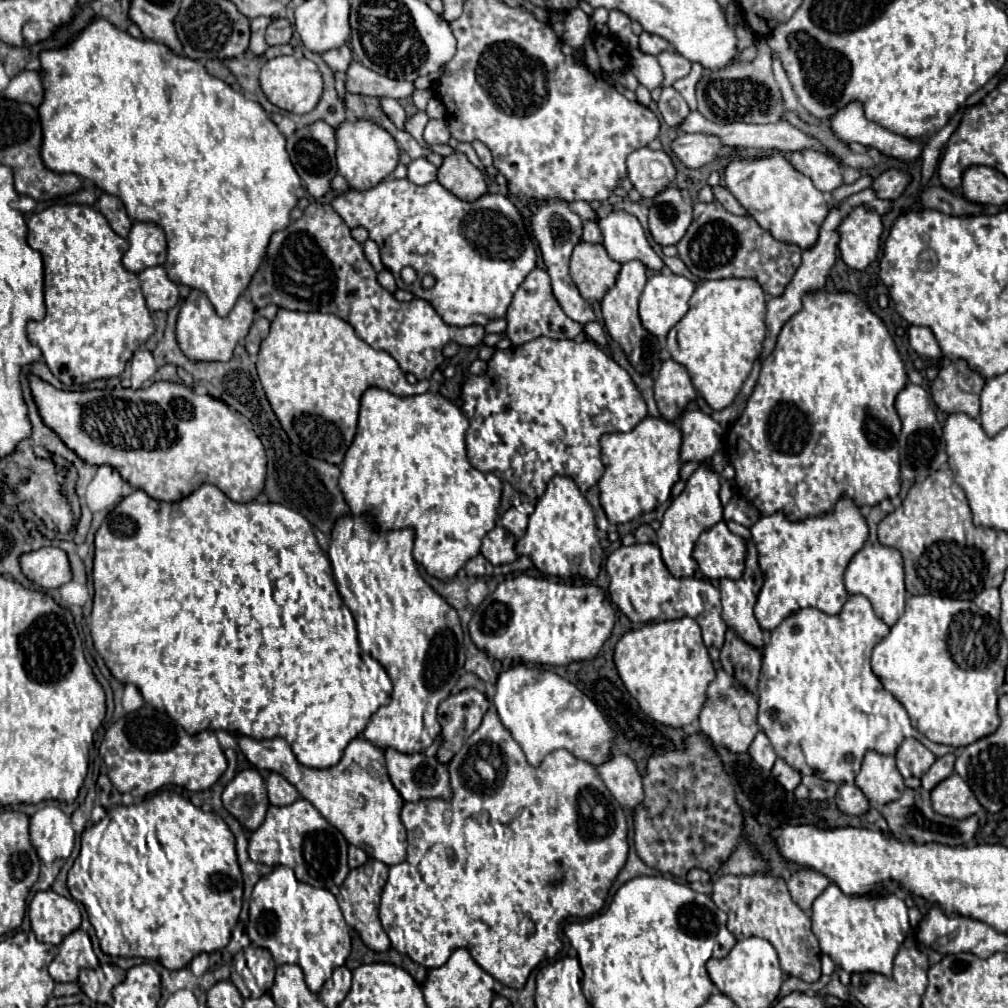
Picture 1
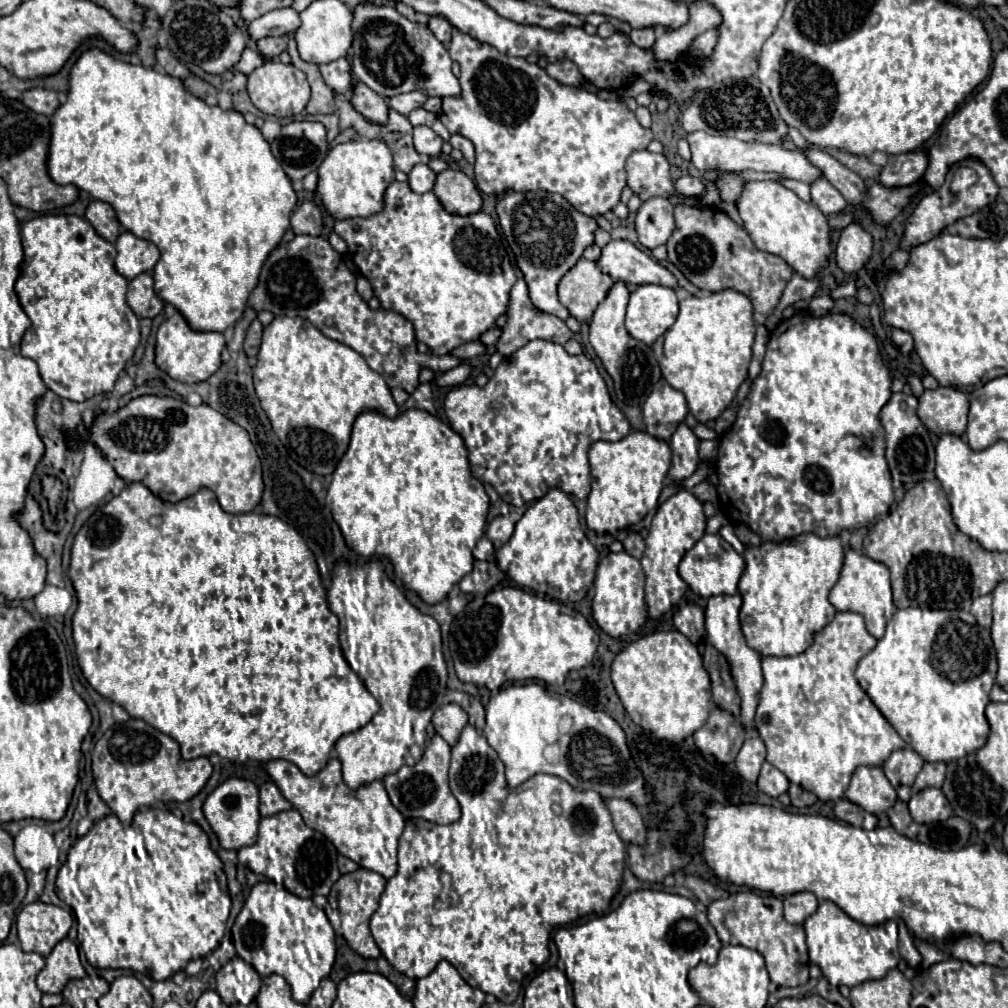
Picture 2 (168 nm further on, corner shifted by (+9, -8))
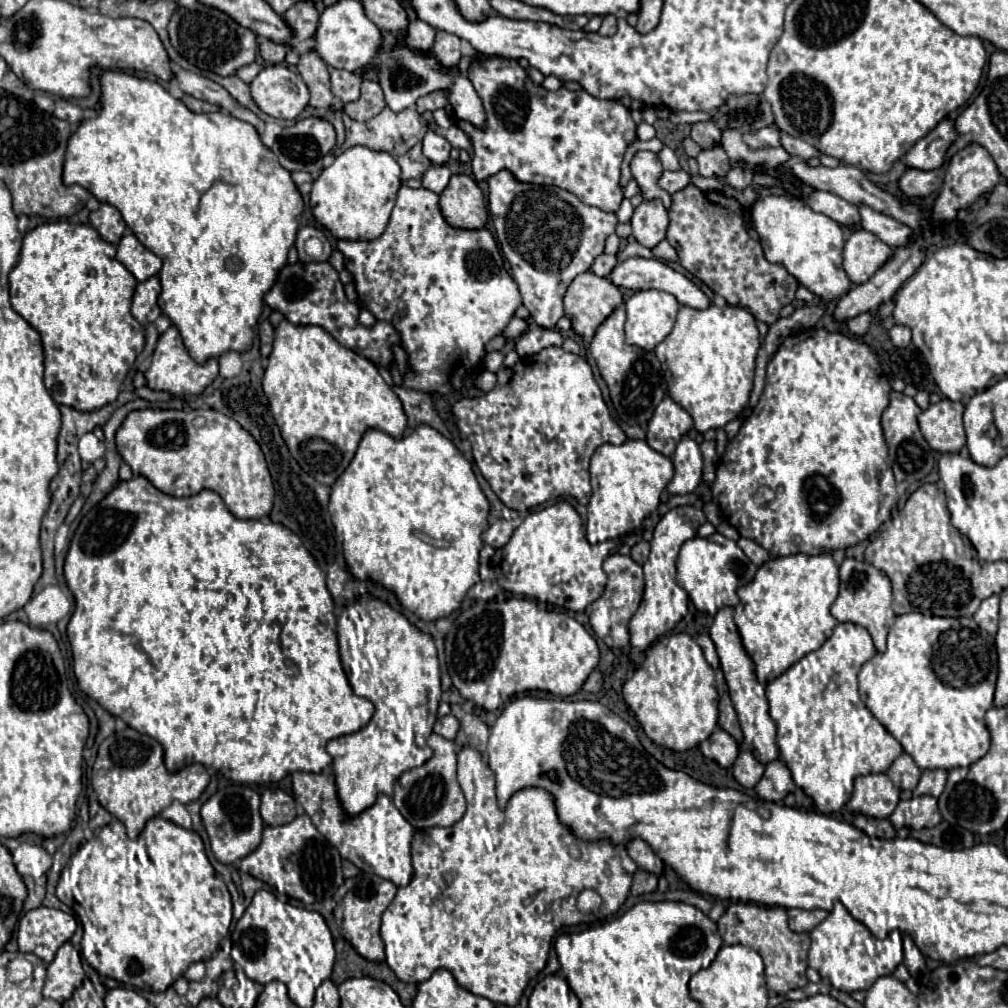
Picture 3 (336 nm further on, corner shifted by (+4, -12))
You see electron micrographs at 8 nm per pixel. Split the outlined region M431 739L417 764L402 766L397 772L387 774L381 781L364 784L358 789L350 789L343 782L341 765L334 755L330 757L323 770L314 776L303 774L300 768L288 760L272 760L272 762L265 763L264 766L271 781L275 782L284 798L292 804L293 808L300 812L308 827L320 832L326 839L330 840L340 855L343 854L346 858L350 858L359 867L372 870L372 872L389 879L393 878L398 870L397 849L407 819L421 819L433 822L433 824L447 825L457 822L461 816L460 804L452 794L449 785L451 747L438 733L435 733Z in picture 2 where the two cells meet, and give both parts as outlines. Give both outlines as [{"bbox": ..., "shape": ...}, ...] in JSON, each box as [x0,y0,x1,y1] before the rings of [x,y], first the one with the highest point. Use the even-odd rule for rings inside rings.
[{"bbox":[383,733,461,824],"shape":[[[438,733],[427,743],[421,760],[412,766],[402,766],[397,772],[387,774],[383,782],[390,802],[405,819],[421,819],[433,824],[452,824],[461,816],[461,807],[449,785],[451,747]]]},{"bbox":[264,755,407,879],"shape":[[[334,755],[330,757],[323,770],[314,776],[303,774],[300,768],[288,760],[272,760],[272,762],[265,763],[264,766],[271,781],[275,782],[284,798],[292,804],[293,808],[300,812],[306,825],[330,840],[340,855],[343,854],[346,858],[356,862],[359,867],[372,870],[384,878],[389,879],[396,875],[398,870],[397,849],[407,819],[390,802],[383,782],[373,781],[371,784],[360,786],[358,789],[348,788],[348,785],[343,782],[340,762]]]}]

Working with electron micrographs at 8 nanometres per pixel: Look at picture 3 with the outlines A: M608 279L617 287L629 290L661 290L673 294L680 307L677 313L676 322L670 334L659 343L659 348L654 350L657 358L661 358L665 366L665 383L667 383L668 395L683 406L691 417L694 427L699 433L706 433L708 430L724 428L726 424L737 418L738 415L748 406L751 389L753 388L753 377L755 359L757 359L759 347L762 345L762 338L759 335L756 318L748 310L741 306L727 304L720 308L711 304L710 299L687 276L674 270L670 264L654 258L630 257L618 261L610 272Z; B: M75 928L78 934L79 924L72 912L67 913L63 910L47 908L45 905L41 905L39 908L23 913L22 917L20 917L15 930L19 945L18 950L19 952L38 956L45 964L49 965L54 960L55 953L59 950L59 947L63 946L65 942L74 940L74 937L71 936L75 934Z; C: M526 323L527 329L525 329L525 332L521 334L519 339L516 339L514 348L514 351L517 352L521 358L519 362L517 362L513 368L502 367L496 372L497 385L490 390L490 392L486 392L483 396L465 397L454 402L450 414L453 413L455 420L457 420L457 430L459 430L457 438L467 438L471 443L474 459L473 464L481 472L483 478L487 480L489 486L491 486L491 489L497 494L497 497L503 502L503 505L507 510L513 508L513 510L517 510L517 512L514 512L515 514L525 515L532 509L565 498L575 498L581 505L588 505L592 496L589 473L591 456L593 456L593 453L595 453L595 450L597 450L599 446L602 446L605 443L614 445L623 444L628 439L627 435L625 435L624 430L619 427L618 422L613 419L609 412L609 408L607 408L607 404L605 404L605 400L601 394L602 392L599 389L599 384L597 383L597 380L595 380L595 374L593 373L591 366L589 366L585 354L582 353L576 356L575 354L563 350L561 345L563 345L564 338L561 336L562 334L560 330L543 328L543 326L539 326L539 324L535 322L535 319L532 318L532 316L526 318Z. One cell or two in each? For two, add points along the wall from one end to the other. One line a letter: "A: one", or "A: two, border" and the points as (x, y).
A: two, border (710, 303), (702, 309), (696, 309), (690, 305), (680, 305)
B: one
C: two, border (560, 346), (550, 345), (537, 353), (521, 358)

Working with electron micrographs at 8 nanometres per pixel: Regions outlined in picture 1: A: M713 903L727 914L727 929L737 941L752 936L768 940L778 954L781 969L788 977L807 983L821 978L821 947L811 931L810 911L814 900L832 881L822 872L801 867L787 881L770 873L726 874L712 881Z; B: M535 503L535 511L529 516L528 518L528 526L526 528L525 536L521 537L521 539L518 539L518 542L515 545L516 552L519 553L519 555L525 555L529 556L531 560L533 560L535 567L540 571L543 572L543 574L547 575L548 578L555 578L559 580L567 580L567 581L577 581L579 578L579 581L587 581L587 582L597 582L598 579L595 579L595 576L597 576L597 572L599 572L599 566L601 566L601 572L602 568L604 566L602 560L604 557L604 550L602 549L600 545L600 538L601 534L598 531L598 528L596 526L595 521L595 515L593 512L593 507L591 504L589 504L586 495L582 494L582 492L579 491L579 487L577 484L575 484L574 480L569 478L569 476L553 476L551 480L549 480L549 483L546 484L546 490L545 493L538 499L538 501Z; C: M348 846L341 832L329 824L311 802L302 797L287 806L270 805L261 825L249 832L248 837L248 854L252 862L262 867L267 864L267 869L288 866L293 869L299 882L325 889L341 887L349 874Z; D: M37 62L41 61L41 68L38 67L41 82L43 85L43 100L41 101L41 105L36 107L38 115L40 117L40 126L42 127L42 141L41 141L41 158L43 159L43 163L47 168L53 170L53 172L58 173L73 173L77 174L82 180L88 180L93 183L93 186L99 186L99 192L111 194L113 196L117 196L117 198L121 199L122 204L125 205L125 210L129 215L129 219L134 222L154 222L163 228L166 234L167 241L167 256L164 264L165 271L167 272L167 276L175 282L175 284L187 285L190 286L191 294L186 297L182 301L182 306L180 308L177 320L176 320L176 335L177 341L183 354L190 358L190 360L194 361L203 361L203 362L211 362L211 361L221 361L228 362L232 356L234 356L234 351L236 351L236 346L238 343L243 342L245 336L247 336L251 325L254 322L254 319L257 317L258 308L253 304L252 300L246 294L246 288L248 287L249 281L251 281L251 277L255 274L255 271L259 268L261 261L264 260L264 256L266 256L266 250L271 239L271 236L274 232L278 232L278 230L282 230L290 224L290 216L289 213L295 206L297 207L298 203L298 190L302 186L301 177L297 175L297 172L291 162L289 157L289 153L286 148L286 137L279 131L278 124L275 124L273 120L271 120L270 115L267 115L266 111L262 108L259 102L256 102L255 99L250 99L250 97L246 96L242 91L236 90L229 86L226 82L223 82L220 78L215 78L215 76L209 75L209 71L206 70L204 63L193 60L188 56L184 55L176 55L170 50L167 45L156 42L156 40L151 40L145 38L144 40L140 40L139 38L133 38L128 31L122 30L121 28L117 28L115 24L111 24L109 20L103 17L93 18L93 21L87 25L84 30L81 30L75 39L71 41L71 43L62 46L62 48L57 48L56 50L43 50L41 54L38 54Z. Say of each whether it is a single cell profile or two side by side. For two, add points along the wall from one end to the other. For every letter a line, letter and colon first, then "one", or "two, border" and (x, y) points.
A: two, border (786, 881), (790, 897), (805, 912), (809, 913)
B: one
C: one
D: two, border (192, 289), (199, 289), (221, 316), (245, 294)

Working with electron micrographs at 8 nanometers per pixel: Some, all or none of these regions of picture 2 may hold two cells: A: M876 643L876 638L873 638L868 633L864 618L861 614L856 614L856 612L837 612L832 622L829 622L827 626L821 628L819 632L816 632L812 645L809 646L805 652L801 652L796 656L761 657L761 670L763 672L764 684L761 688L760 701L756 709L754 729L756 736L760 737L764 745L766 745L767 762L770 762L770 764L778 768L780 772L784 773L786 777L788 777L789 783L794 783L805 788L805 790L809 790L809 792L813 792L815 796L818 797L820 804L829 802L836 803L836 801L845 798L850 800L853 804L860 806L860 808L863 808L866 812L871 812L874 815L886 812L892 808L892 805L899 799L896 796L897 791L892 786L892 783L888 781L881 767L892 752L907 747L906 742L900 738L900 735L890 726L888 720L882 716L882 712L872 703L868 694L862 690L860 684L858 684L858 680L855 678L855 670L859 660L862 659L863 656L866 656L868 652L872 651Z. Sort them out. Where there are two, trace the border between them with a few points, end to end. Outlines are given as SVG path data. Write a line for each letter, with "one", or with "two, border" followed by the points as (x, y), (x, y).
A: two, border (880, 767), (860, 765), (851, 774), (844, 797)

